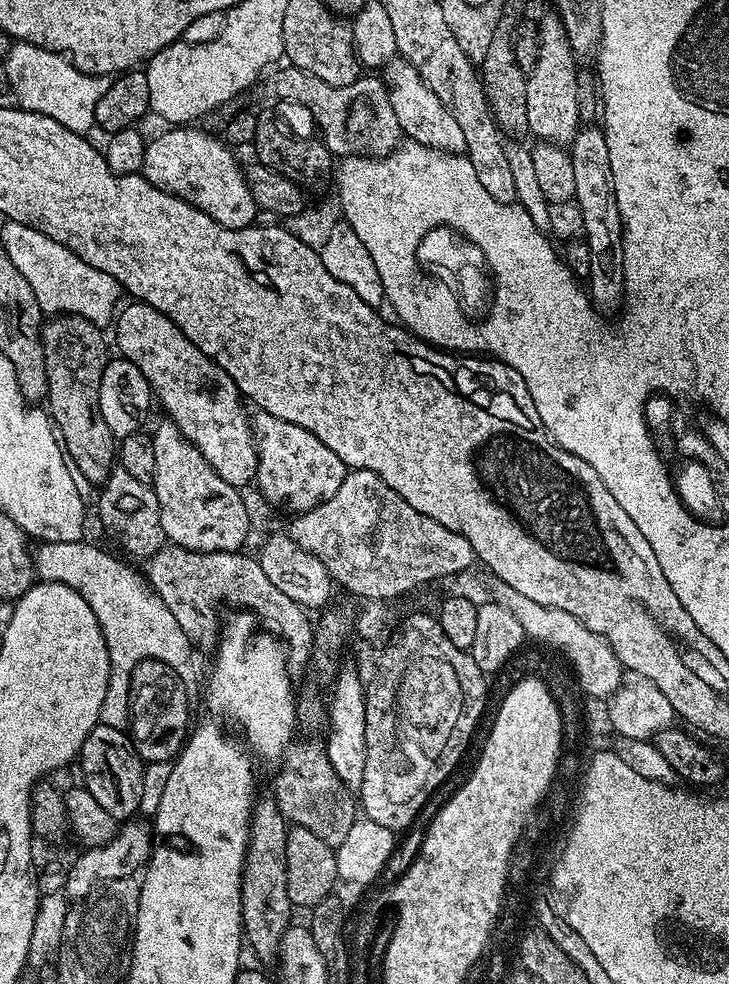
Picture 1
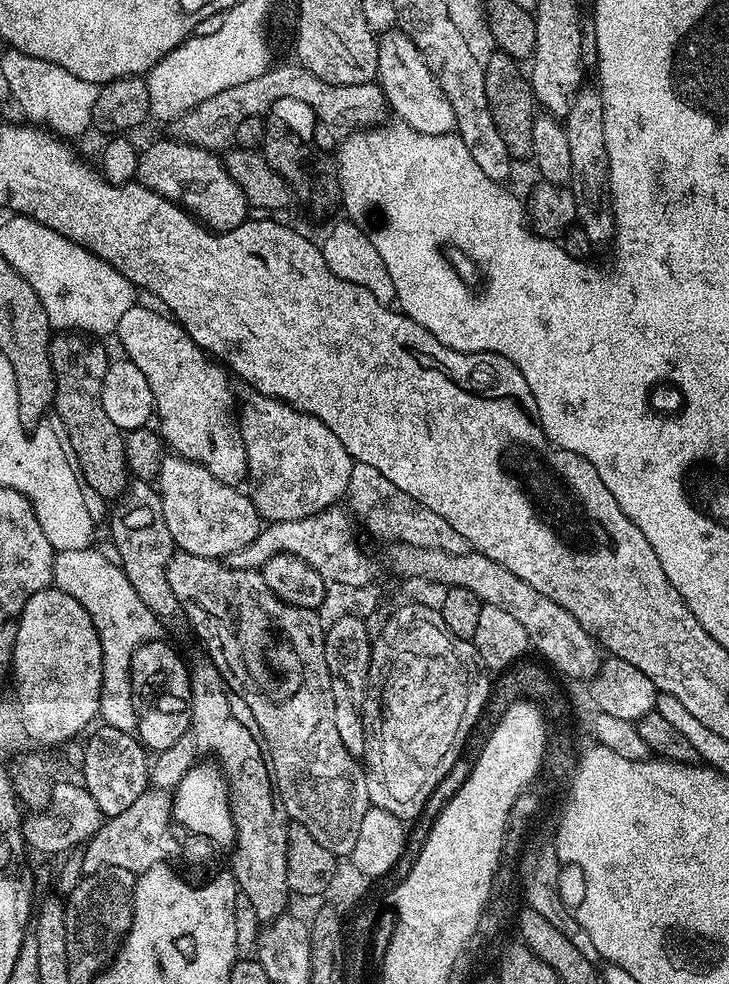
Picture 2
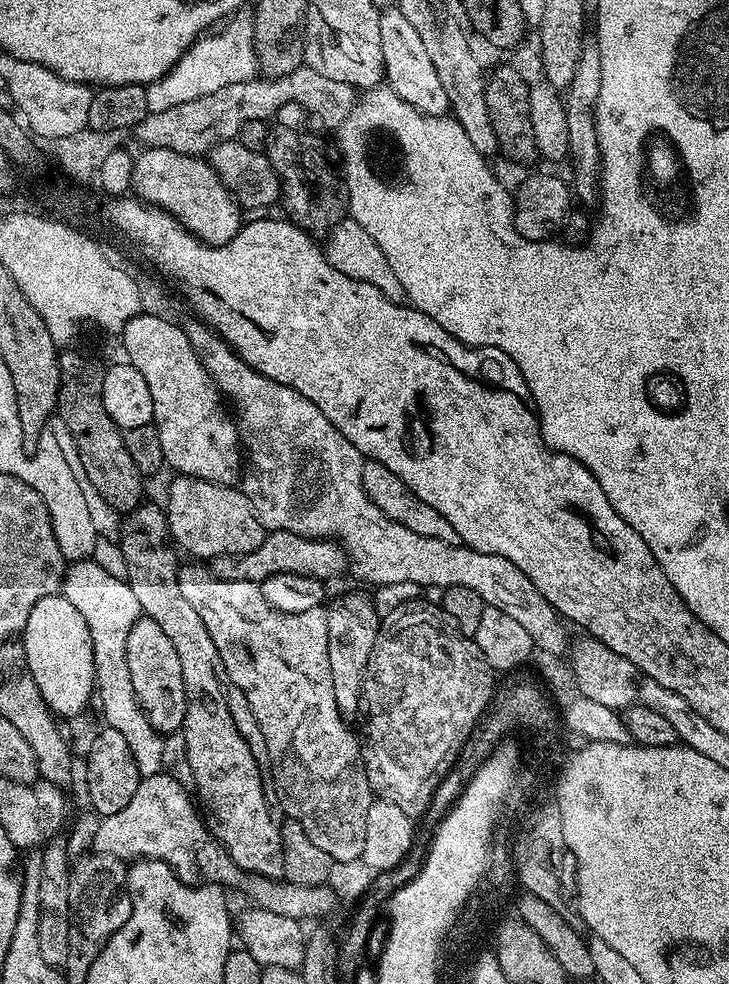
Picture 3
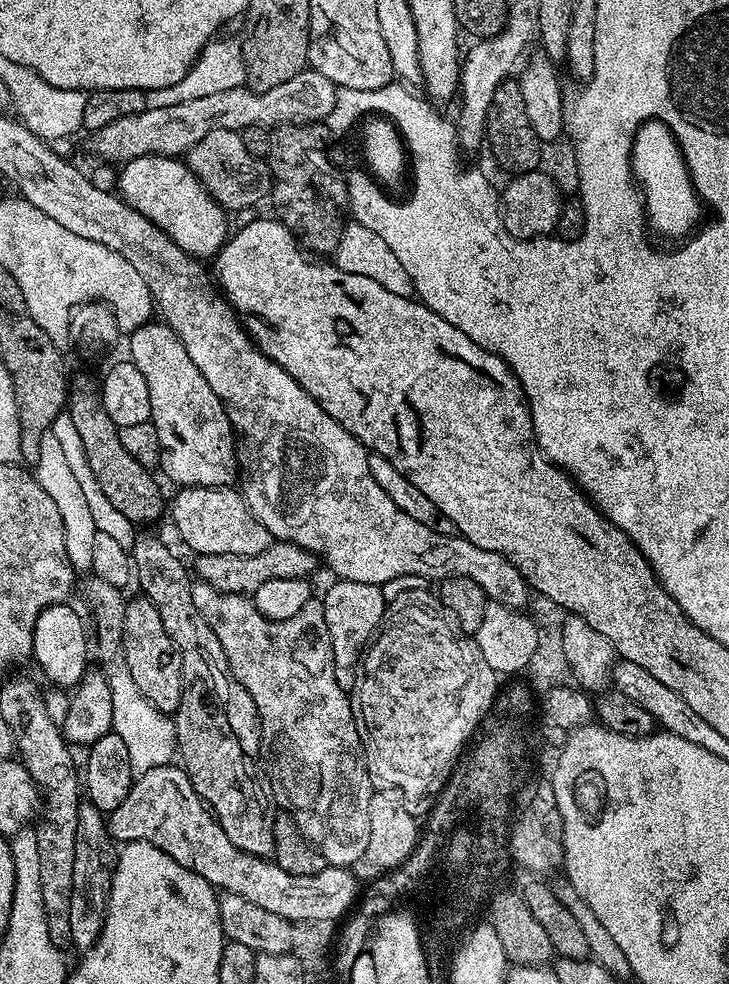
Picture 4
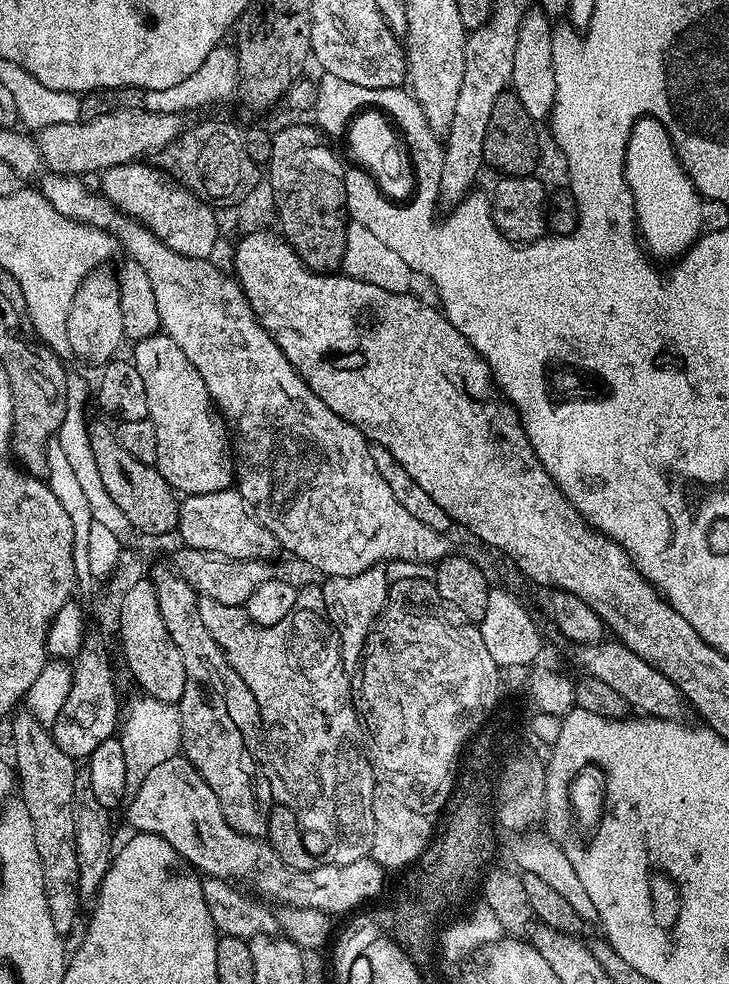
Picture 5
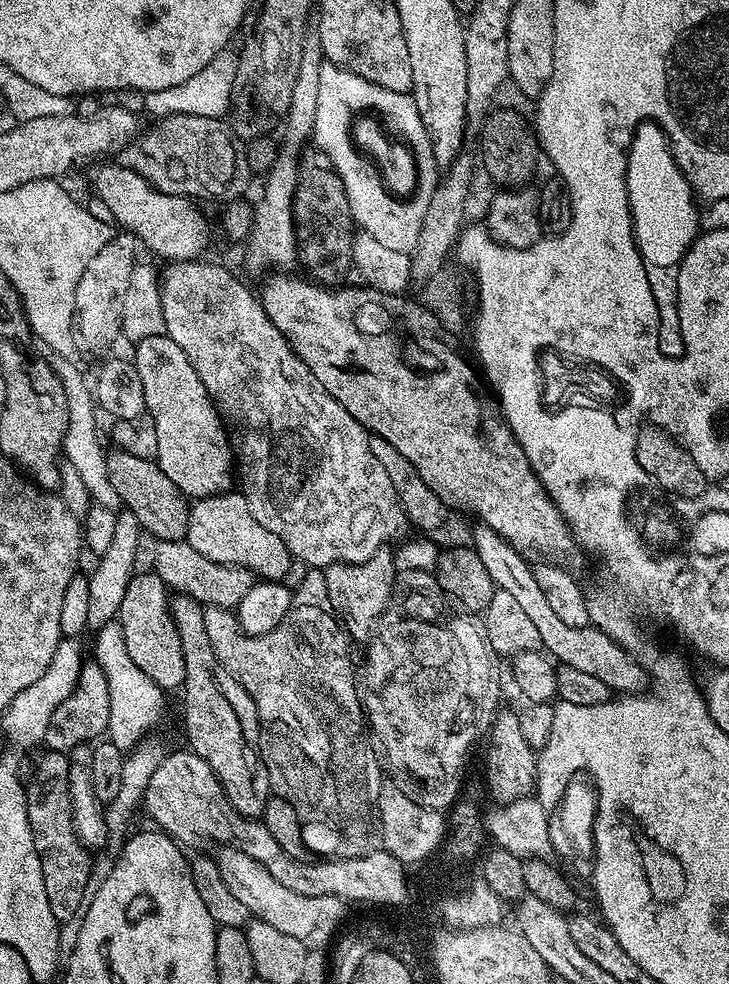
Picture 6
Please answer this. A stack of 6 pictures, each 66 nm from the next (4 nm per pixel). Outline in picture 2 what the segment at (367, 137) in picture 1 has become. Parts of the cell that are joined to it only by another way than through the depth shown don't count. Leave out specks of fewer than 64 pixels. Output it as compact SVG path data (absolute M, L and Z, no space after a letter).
M299 63L280 64L269 67L267 72L258 74L258 78L250 78L250 82L242 82L242 86L230 86L230 90L222 90L222 94L214 94L214 98L206 98L186 114L171 121L167 125L167 135L184 144L193 144L209 150L224 150L233 143L232 135L238 130L242 118L264 116L279 100L297 100L305 104L316 115L316 120L328 132L341 132L341 137L353 134L369 127L385 123L390 109L379 83L371 84L331 84L318 78L310 70L300 67Z

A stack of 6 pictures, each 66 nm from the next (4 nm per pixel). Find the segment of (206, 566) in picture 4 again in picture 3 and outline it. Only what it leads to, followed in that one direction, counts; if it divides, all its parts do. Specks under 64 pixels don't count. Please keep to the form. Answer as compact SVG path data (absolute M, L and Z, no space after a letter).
M269 531L258 550L246 554L222 554L210 560L212 573L226 582L254 582L260 585L274 574L302 574L306 578L326 581L346 572L344 549L335 540L316 540L312 536L299 536L293 532Z

